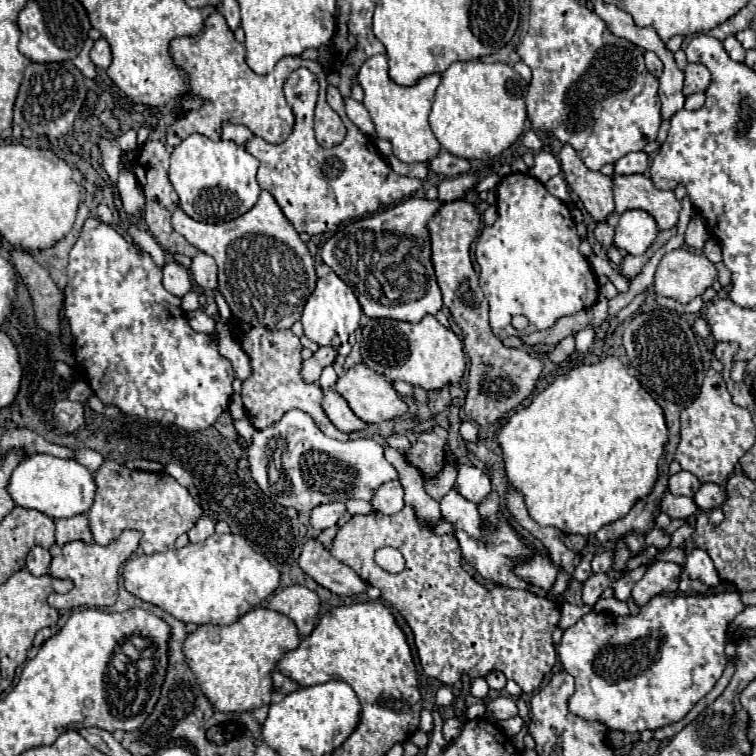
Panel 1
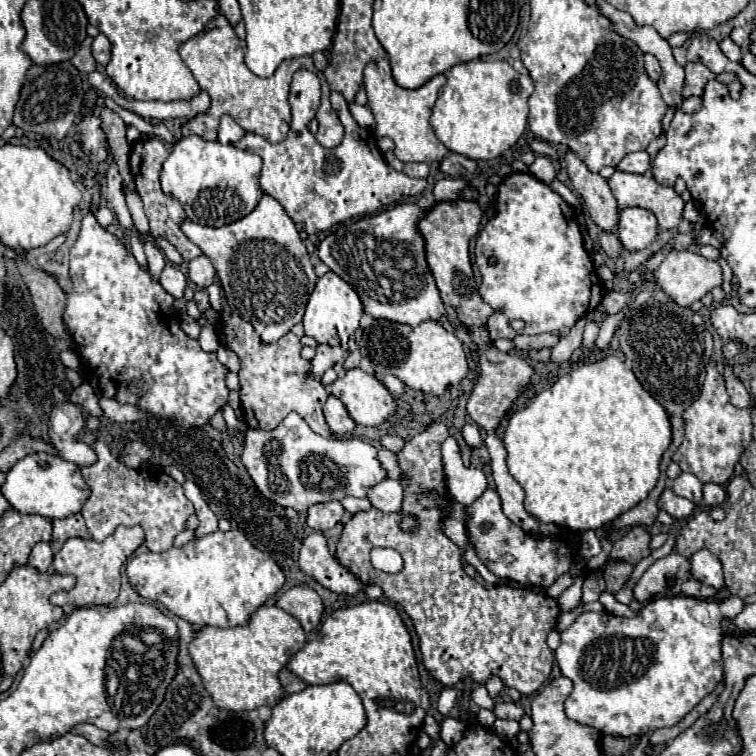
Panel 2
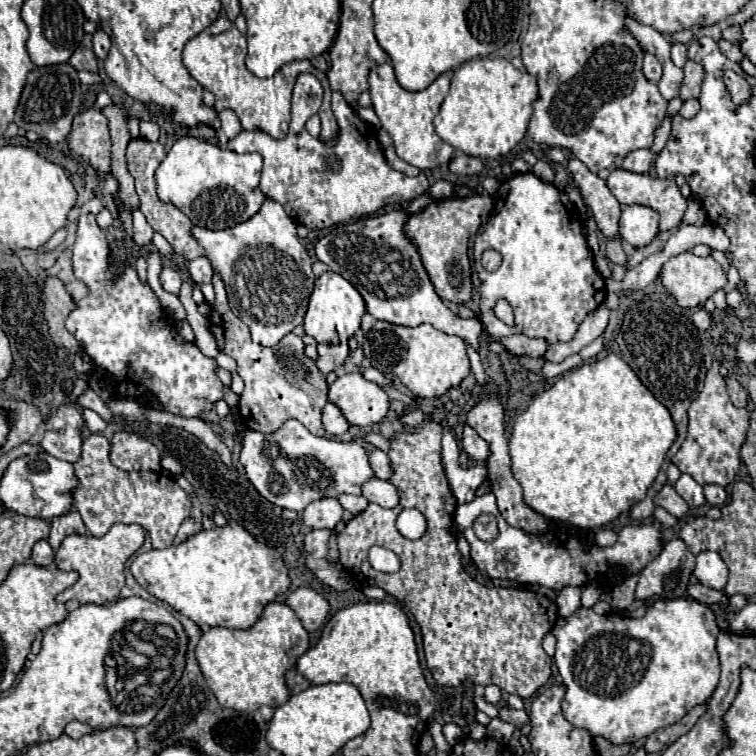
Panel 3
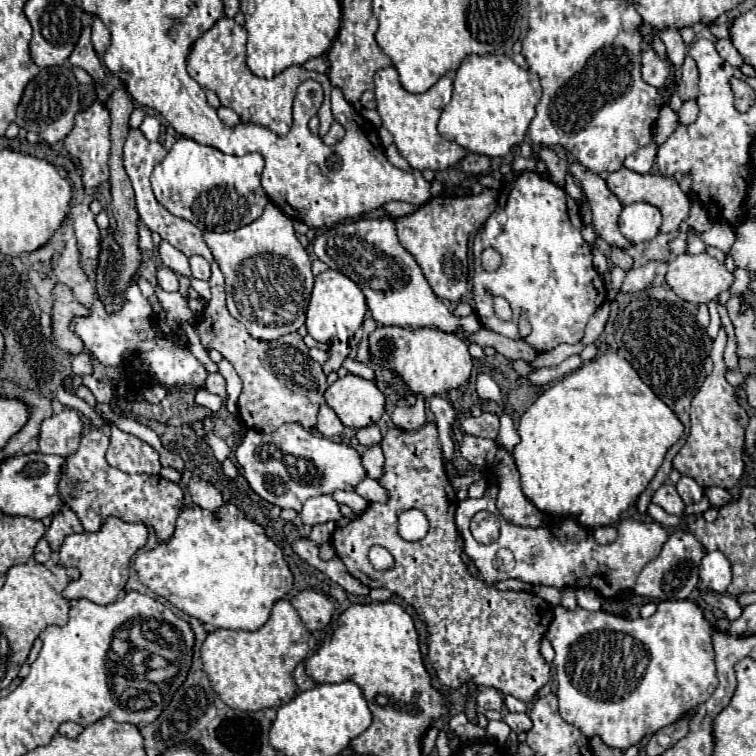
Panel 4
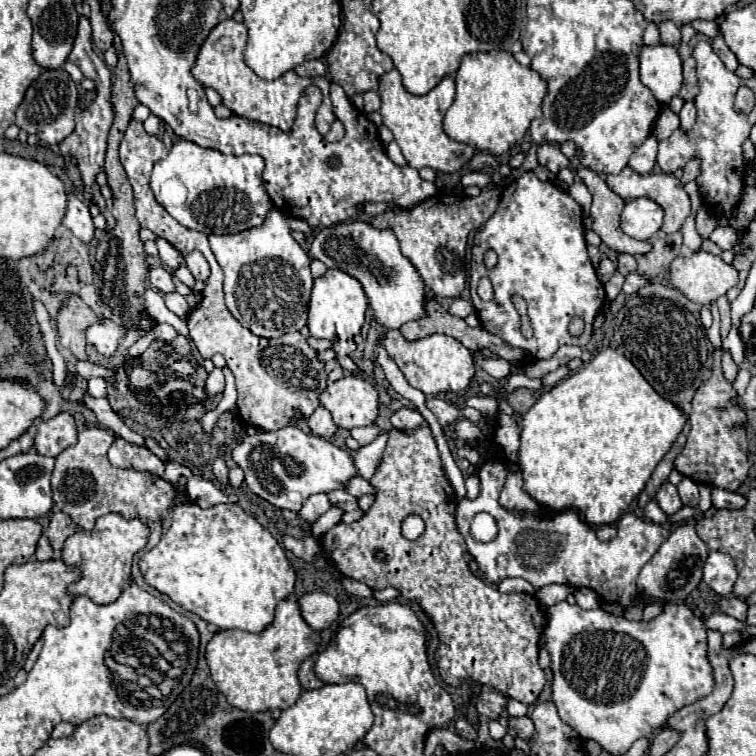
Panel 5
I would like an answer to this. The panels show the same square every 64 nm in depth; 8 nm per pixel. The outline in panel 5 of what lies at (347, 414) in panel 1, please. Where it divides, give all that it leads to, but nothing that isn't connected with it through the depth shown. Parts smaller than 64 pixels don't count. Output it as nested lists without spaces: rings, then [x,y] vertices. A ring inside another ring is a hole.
[[[318,406],[318,408],[314,410],[314,414],[308,416],[306,424],[308,424],[308,428],[310,428],[312,434],[322,436],[322,438],[326,438],[326,440],[330,440],[330,438],[334,436],[334,432],[338,430],[338,428],[334,426],[334,422],[332,422],[330,412],[328,412],[326,408],[322,408],[322,406]]]

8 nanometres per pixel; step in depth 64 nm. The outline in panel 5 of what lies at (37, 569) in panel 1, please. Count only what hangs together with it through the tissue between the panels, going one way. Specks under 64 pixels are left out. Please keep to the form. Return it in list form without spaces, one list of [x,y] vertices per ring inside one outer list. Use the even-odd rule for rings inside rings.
[[[42,534],[38,544],[36,544],[36,558],[38,560],[50,560],[52,558],[52,546],[50,546],[50,540]]]

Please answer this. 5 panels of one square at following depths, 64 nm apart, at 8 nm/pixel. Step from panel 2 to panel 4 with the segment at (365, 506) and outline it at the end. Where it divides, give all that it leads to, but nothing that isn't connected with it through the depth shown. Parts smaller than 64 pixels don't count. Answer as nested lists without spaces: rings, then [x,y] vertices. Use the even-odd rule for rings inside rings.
[[[334,492],[332,494],[332,498],[336,500],[336,502],[342,502],[342,504],[348,504],[350,508],[354,508],[356,512],[362,512],[364,510],[364,500],[356,494],[356,492]]]

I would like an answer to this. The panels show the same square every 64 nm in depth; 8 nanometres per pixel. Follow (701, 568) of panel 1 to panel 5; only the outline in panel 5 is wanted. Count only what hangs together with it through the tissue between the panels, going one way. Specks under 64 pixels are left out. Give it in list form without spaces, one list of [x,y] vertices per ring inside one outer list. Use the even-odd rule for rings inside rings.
[[[712,552],[704,566],[704,582],[716,594],[728,598],[732,596],[732,588],[736,580],[738,580],[738,570],[734,566],[734,560],[728,554]]]

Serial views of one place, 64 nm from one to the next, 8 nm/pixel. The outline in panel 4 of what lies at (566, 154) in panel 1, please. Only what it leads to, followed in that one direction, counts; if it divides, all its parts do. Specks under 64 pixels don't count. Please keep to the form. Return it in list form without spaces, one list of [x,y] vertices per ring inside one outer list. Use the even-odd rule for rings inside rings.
[[[574,162],[570,166],[570,174],[574,176],[574,180],[578,180],[584,194],[590,200],[592,224],[594,224],[596,234],[602,240],[606,240],[610,246],[628,250],[632,246],[632,242],[628,238],[624,238],[622,232],[618,230],[618,216],[622,212],[622,204],[608,190],[606,182],[596,172],[590,172],[588,168],[584,168],[578,162]]]

